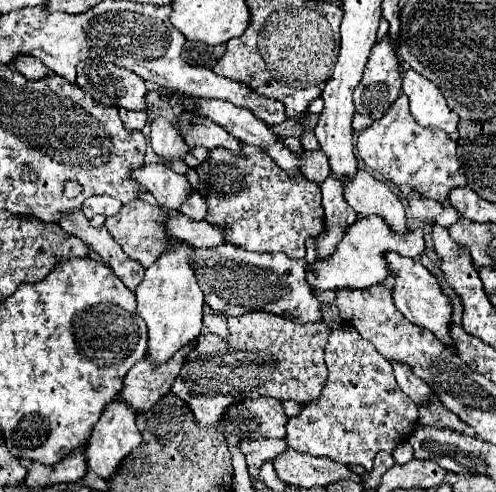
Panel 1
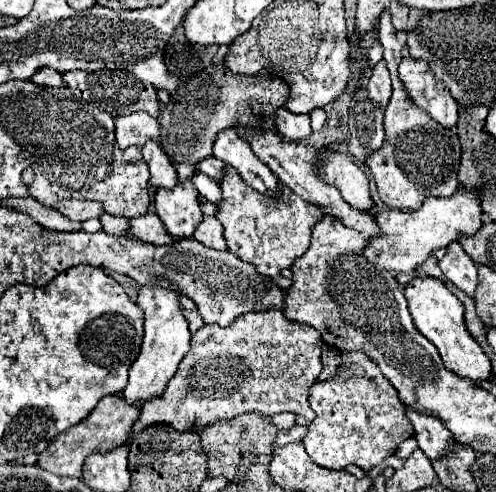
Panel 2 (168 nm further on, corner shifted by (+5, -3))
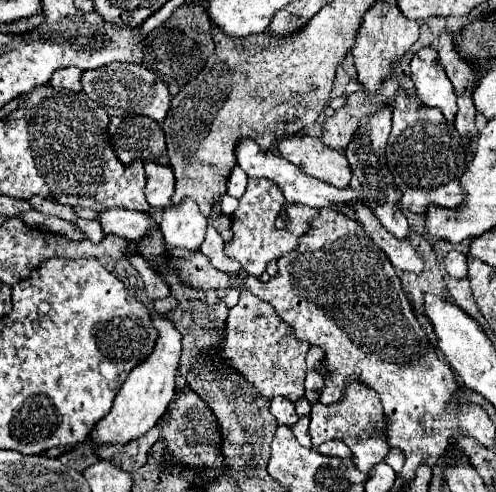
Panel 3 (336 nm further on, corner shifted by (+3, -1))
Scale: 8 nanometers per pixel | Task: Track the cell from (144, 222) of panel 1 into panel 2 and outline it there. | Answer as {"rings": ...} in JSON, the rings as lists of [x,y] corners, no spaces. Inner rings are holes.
{"rings":[[[102,214],[100,216],[102,222],[102,230],[110,236],[126,236],[132,238],[132,234],[128,234],[128,218],[126,216],[112,216],[112,214]]]}

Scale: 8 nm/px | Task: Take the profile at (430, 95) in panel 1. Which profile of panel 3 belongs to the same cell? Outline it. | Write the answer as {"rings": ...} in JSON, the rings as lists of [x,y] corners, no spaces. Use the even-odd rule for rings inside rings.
{"rings":[[[432,46],[420,48],[412,56],[410,62],[410,74],[416,86],[416,96],[426,106],[438,108],[446,120],[454,120],[456,116],[456,94],[454,86],[448,80],[444,66],[440,64],[440,58]]]}

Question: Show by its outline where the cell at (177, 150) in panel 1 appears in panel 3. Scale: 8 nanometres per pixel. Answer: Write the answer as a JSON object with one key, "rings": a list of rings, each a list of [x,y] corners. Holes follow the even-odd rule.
{"rings":[[[144,162],[146,168],[146,202],[152,208],[168,208],[170,196],[174,194],[174,172],[170,166],[156,162]]]}

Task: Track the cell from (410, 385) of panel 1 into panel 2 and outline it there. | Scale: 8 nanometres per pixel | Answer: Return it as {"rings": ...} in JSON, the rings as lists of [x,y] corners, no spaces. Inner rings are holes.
{"rings":[[[406,408],[406,416],[408,416],[408,420],[412,422],[412,426],[416,430],[414,438],[418,440],[418,446],[424,450],[424,454],[430,460],[446,454],[448,442],[452,440],[452,434],[436,416],[420,414],[412,408]]]}

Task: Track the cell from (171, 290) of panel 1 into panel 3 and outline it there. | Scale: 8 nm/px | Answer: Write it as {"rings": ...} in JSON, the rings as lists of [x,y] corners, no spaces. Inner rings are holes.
{"rings":[[[162,316],[154,318],[154,326],[160,332],[154,352],[142,364],[138,364],[130,372],[126,382],[120,386],[110,414],[106,414],[106,418],[102,418],[98,422],[98,426],[94,426],[94,430],[88,436],[88,442],[92,446],[126,444],[126,442],[132,442],[132,440],[144,436],[150,428],[156,426],[158,418],[166,412],[168,402],[174,398],[176,372],[178,372],[178,362],[180,362],[180,354],[182,354],[182,350],[180,350],[182,334],[174,328],[174,324],[170,320],[164,320]]]}

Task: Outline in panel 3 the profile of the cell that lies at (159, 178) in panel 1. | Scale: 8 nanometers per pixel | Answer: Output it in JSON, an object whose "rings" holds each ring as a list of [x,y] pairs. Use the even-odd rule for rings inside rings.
{"rings":[[[184,198],[180,206],[170,206],[162,214],[160,232],[164,236],[164,246],[168,250],[184,248],[190,252],[200,250],[200,244],[204,242],[208,222],[200,214],[194,200]]]}

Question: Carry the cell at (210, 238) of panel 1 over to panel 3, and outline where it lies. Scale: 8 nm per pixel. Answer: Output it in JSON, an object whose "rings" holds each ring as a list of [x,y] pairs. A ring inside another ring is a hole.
{"rings":[[[102,210],[96,220],[100,222],[104,234],[118,234],[126,240],[138,240],[146,236],[154,226],[150,214],[136,210]]]}

